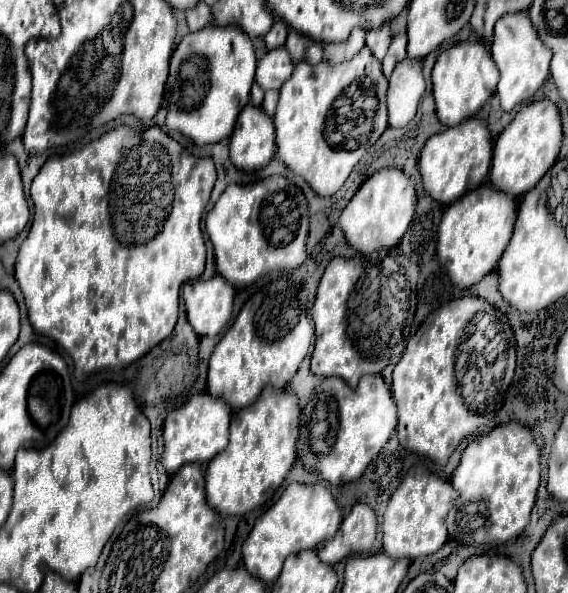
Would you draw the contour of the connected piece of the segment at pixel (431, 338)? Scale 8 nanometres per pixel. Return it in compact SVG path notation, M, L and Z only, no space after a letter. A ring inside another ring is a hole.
M479 297L449 301L425 319L419 331L409 339L405 353L393 371L391 387L399 413L397 437L405 449L429 457L437 465L445 465L463 437L475 433L495 417L495 413L503 405L505 389L509 387L515 371L515 337L511 325L507 323L507 313L501 313L497 307ZM495 317L497 325L489 325L491 321L495 321ZM473 333L481 335L479 355L477 339L473 339ZM487 341L491 341L493 345L489 347ZM455 351L459 351L459 355L467 359L467 365L477 365L479 383L475 383L475 377L467 379L467 375L459 375L459 367L467 365L455 365ZM455 371L461 389L455 387Z

